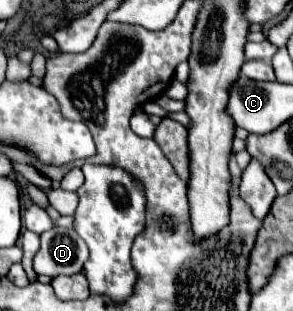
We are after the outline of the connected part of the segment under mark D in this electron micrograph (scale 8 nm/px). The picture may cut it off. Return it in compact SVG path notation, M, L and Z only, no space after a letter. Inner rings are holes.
M55 225L53 229L41 233L41 249L33 259L37 275L73 275L83 271L83 263L89 257L89 249L81 237Z

